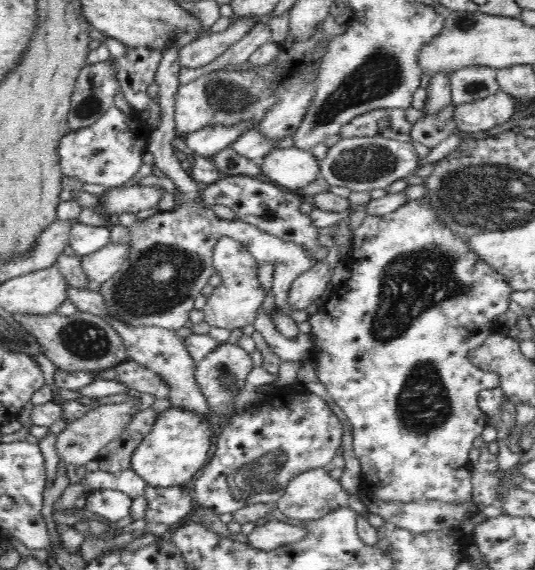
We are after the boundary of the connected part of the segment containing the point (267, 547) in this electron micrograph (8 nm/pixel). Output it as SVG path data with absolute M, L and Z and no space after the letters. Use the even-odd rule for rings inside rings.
M272 520L264 526L256 527L248 536L247 544L256 550L274 551L288 544L295 544L308 535L305 525L294 526L282 520Z

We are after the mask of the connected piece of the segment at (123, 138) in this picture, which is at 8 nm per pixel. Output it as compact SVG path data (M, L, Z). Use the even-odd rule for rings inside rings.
M114 105L93 125L71 130L60 139L57 152L63 175L88 184L124 186L143 165L142 155L147 152L151 131L148 124L139 121L135 114L127 115Z

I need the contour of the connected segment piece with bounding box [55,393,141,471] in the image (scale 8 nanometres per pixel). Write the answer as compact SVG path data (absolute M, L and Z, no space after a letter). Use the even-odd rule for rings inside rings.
M131 393L130 401L93 407L82 418L68 423L56 437L55 449L59 460L65 464L73 464L82 471L87 462L95 460L98 451L106 446L108 441L116 438L124 430L124 427L130 422L131 416L140 411L136 407L140 401L137 394Z

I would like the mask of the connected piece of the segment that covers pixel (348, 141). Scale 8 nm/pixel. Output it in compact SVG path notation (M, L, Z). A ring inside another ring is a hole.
M356 136L343 138L329 148L321 162L320 174L329 186L346 186L351 192L371 192L376 188L386 189L392 182L410 176L418 167L419 160L412 140L399 142L381 136Z

